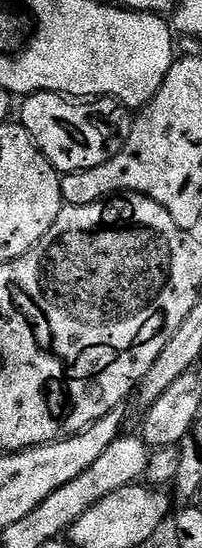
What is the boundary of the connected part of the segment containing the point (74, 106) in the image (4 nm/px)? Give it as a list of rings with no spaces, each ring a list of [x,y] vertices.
[[[30,93],[20,102],[19,124],[31,135],[39,151],[58,173],[78,173],[110,161],[129,138],[133,117],[119,101],[89,99],[82,103],[60,93]]]

